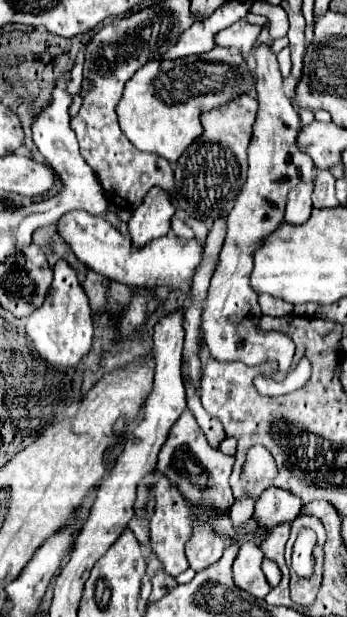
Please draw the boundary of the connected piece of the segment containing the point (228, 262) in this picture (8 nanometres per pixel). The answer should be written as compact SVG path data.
M267 45L255 47L253 55L255 55L255 61L257 61L259 113L257 113L257 119L255 119L255 125L253 125L253 139L251 139L251 145L249 145L249 175L247 175L247 181L241 189L241 195L237 197L233 209L229 211L227 239L225 239L223 251L219 255L219 265L215 269L215 275L211 279L201 329L203 329L203 341L209 349L209 355L217 361L223 361L223 363L241 361L241 363L247 363L247 365L259 365L261 361L267 361L267 363L277 363L279 371L287 371L291 367L291 361L293 361L295 345L285 333L263 331L259 327L261 307L257 303L257 295L249 287L249 271L253 269L253 257L249 257L249 251L253 251L253 243L261 243L261 235L269 235L269 231L275 231L279 227L279 223L283 221L283 215L285 215L287 193L297 183L313 181L315 167L313 167L313 161L309 159L309 155L305 155L303 151L297 151L295 137L297 137L297 131L301 131L301 121L299 121L299 115L297 115L295 107L291 105L291 99L283 91L283 85L281 85L283 79L281 79L281 73L279 73L277 57L271 53L271 47L267 47Z

